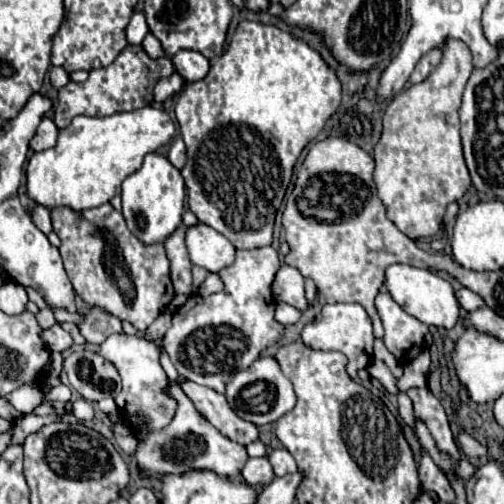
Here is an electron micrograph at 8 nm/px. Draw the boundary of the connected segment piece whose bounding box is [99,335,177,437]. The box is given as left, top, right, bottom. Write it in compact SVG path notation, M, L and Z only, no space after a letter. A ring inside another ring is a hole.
M111 335L99 349L99 353L117 367L123 379L123 391L117 397L117 407L121 411L137 413L149 419L149 423L141 425L141 437L151 431L163 429L173 419L173 413L177 409L177 403L167 393L169 379L159 363L159 347L161 343L151 343L147 339L139 339L131 335Z

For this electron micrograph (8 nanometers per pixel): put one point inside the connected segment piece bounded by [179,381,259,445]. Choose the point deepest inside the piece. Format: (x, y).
(212, 405)

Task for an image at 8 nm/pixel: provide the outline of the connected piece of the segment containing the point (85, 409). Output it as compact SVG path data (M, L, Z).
M77 399L73 401L73 415L81 421L89 421L93 419L93 403L85 401L85 399Z

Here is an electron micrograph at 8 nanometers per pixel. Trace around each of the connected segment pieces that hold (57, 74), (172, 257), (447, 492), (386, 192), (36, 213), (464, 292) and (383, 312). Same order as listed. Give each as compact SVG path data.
M53 67L51 73L49 73L49 79L51 79L51 85L57 87L57 89L65 87L65 85L71 81L71 79L69 79L69 73L67 73L65 69L61 69L61 67Z
M181 223L167 239L165 239L165 249L167 257L171 261L171 275L189 275L189 269L193 263L189 261L189 253L185 249L185 225Z
M423 451L418 473L424 491L435 491L441 501L449 501L449 503L455 501L455 493L453 493L449 481L445 479L443 471L433 463L433 459L429 457L427 451Z
M449 39L443 47L441 65L429 75L427 81L411 85L401 91L385 109L383 115L383 135L375 145L375 185L377 195L387 207L387 217L403 231L409 239L417 241L421 237L435 237L443 227L445 209L449 203L459 201L465 191L471 187L469 171L465 167L461 137L459 137L459 107L465 83L473 71L471 53L463 41Z
M35 207L33 209L33 223L47 235L49 231L52 231L51 217L49 217L49 209L47 207Z
M459 289L457 291L457 299L461 303L461 307L465 311L473 311L473 309L483 309L485 307L485 301L481 301L481 295L469 291L469 289Z
M381 289L375 307L379 311L379 317L385 327L385 347L395 355L395 359L403 365L413 361L425 343L427 325L417 321L413 315L405 313L401 305L397 305L387 289Z

